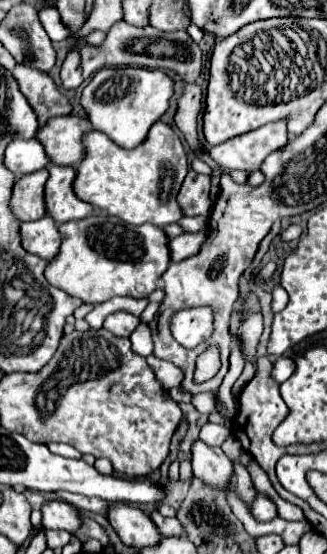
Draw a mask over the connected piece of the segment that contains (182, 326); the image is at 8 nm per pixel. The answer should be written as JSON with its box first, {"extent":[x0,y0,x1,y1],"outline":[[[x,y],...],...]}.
{"extent":[170,307,214,347],"outline":[[[197,307],[178,311],[170,321],[174,339],[184,347],[198,347],[214,333],[214,311],[210,307]]]}

